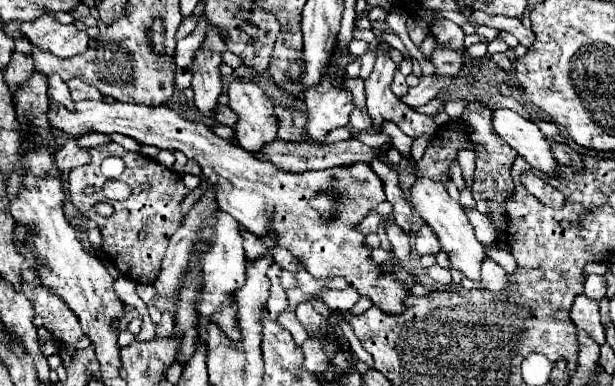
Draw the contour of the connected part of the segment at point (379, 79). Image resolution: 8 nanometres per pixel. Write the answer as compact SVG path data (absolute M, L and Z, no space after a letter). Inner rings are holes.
M379 49L379 57L377 57L377 61L375 61L375 69L373 69L371 77L369 77L367 83L365 83L367 113L369 113L371 119L373 119L373 129L375 129L375 131L381 131L383 123L385 123L385 121L391 121L391 123L395 123L395 125L397 125L405 135L409 135L409 137L419 137L419 135L423 135L423 133L435 135L435 131L437 131L435 121L433 121L431 117L427 117L427 115L421 115L421 113L417 113L417 111L411 111L411 107L407 107L407 105L405 105L399 97L395 97L393 91L389 89L395 71L397 71L397 65L387 57L385 49Z

